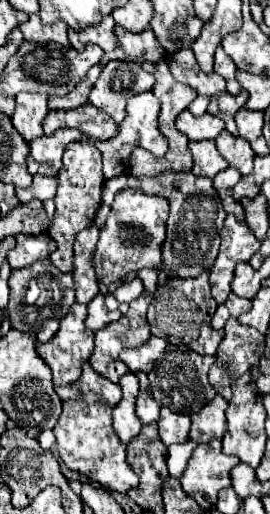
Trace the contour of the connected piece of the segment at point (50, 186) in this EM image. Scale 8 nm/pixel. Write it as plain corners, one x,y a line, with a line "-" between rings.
34,176
34,182
32,182
30,190
32,190
32,198
38,198
40,202
50,200
56,194
56,178

